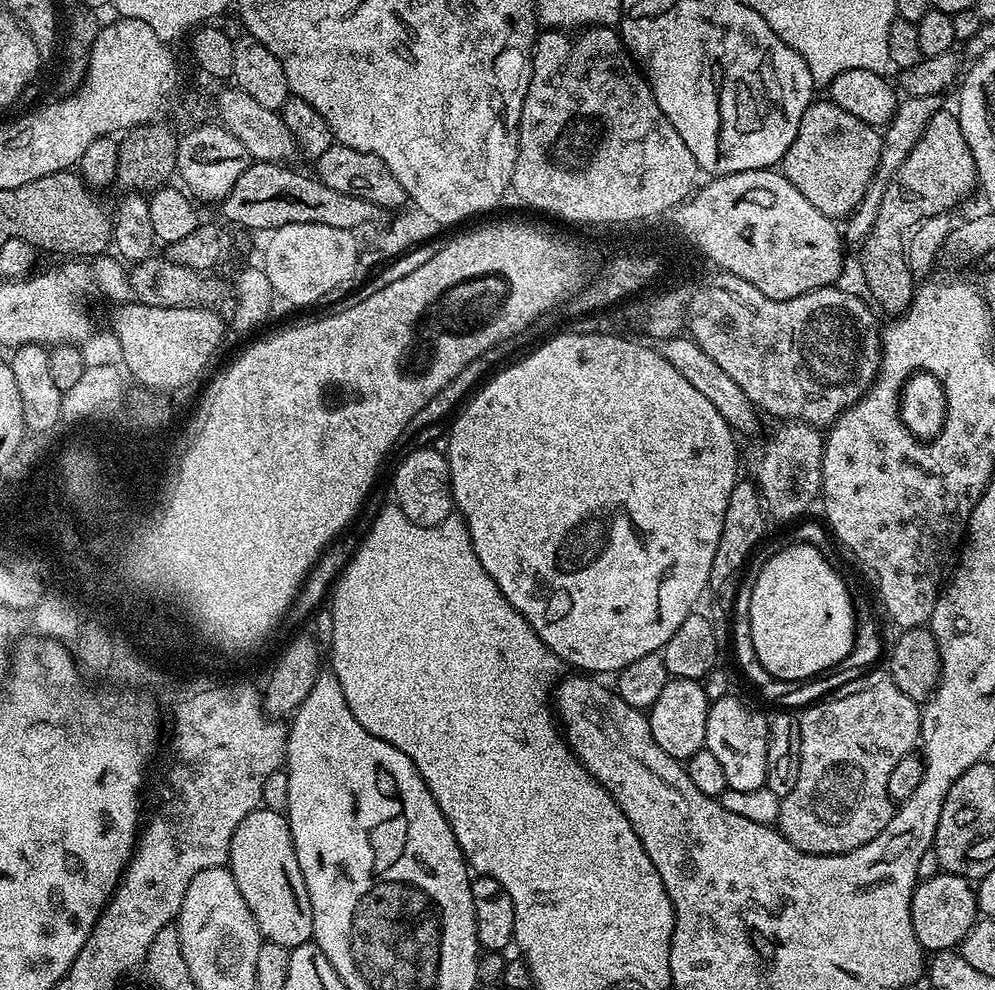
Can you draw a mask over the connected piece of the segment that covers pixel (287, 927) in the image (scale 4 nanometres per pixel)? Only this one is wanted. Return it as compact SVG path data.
M261 806L246 814L246 818L242 818L242 822L238 822L234 830L227 867L234 882L238 882L238 890L242 890L242 898L246 898L246 906L250 906L250 914L254 914L264 940L278 942L278 946L289 950L312 940L314 918L310 910L310 894L306 890L306 878L302 878L302 866L298 866L298 854L294 850L285 813Z

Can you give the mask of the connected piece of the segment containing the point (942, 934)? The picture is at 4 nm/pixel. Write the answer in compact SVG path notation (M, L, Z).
M939 871L934 878L919 881L912 891L910 922L914 922L914 934L925 953L935 954L955 949L978 919L976 888L962 876Z

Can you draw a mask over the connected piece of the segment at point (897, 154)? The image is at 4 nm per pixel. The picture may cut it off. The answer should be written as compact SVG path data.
M909 96L897 103L896 113L892 115L892 121L882 132L880 167L876 169L876 179L870 182L870 186L866 190L860 205L852 211L851 216L847 217L845 224L848 225L843 225L842 236L849 245L859 245L870 234L870 230L878 218L878 210L882 206L882 198L888 189L885 182L892 179L892 175L900 169L902 162L906 162L910 150L914 150L914 146L918 146L918 142L926 130L926 122L930 122L930 118L934 118L934 114L941 111L942 104L940 103L942 103L942 100L938 96Z

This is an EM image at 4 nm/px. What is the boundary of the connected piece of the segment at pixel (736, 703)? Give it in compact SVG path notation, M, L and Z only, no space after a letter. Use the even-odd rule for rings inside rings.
M735 694L713 700L708 705L705 745L718 758L729 789L756 791L766 785L766 746L769 717L743 704Z

